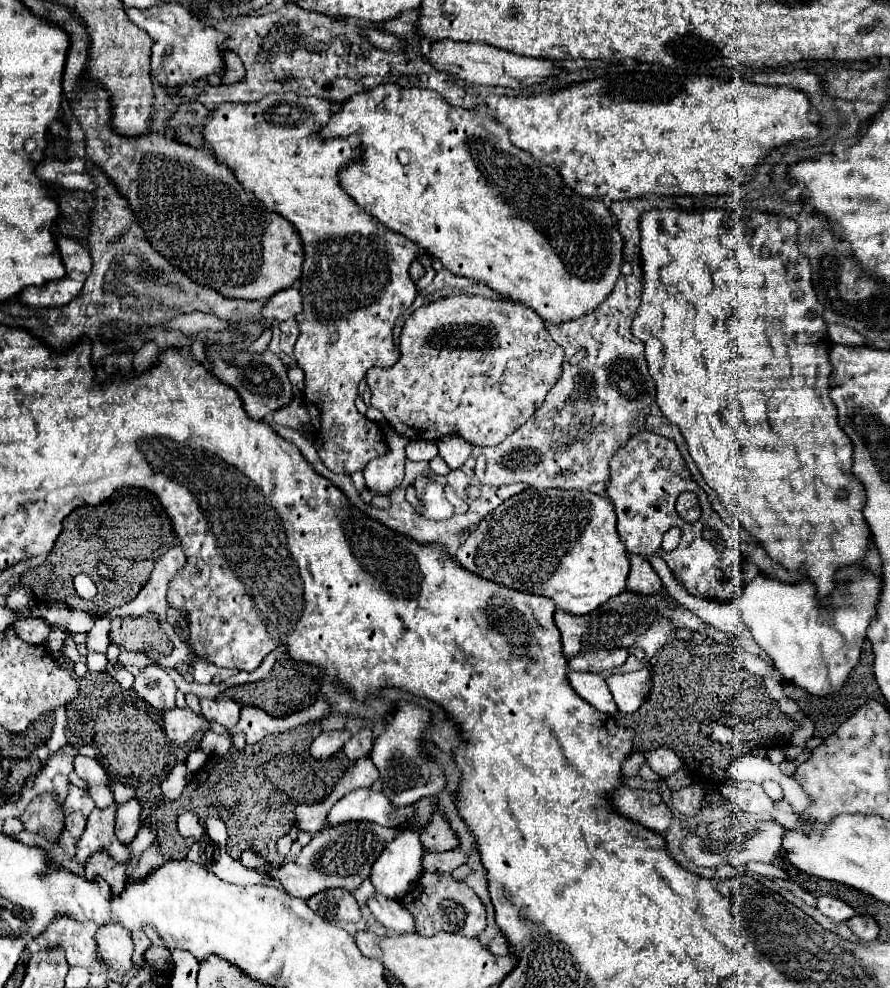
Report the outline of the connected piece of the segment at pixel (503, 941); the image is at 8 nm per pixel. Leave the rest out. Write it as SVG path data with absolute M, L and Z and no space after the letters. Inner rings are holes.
M499 932L493 940L491 940L491 944L489 944L489 950L493 950L493 954L507 954L509 952L509 940Z

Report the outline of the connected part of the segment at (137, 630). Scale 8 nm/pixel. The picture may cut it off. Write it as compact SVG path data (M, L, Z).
M151 612L141 618L133 618L133 620L121 618L121 624L113 626L111 642L115 642L117 646L125 646L131 652L153 650L153 652L169 654L173 650L171 640L159 626L157 616Z

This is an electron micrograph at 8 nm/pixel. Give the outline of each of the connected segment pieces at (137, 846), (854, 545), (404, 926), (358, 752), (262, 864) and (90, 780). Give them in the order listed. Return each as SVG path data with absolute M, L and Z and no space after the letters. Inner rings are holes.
M149 824L149 826L141 826L139 832L137 832L137 836L133 838L133 842L129 844L131 856L137 856L137 854L145 852L145 850L155 842L155 836L157 836L157 832L155 832L153 824Z
M705 208L705 210L647 210L641 214L639 218L639 230L641 230L641 244L639 244L639 250L641 250L641 270L643 270L643 290L641 290L641 304L639 304L639 310L637 310L637 316L633 318L633 324L631 324L631 334L639 340L643 340L645 344L645 358L647 358L647 364L649 364L649 374L657 386L657 404L661 408L661 412L665 414L665 418L669 418L669 422L677 424L685 442L687 442L687 448L689 448L689 454L693 458L693 462L697 464L699 472L703 474L705 482L717 492L719 500L727 506L729 514L731 516L737 516L737 520L745 526L745 530L757 538L757 542L767 550L767 554L777 560L779 564L783 564L789 572L801 572L805 578L809 578L815 586L817 586L817 594L819 598L827 598L833 588L835 588L835 572L839 566L847 566L847 564L855 564L855 562L863 562L865 554L867 554L867 544L869 544L869 526L863 518L863 504L865 504L865 496L863 496L863 486L859 480L855 480L853 472L851 472L851 460L853 460L853 444L849 440L849 436L839 428L837 424L837 408L833 404L833 400L829 398L829 376L831 376L831 362L829 362L829 350L831 350L831 340L829 340L829 334L827 334L827 324L823 320L823 306L819 304L817 300L817 294L813 290L813 284L811 284L811 264L809 264L809 258L799 250L797 246L797 232L799 232L799 224L791 218L785 218L781 214L771 214L771 212L759 212L759 210L717 210L717 208Z
M373 894L369 900L367 900L367 908L373 912L373 916L385 926L385 928L391 928L391 930L397 930L397 932L415 932L413 930L413 916L403 908L399 906L397 900L391 900L391 898L385 898L383 894Z
M363 728L361 732L351 736L351 740L343 746L343 752L351 762L355 762L355 760L367 756L371 746L373 746L373 732L371 732L371 728Z
M351 820L337 826L321 828L293 862L285 862L279 868L271 868L261 854L255 854L251 850L245 850L239 860L245 868L273 876L273 880L277 880L291 896L303 900L327 888L345 888L353 892L365 880L365 876L369 876L373 862L383 852L385 844L389 844L397 836L397 832L399 830L387 830L375 822Z
M79 754L73 760L73 770L89 784L89 794L99 808L109 808L113 804L113 794L107 788L107 774L97 760Z

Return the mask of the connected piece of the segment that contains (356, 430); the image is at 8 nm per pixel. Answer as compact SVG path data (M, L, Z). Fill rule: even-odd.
M285 92L285 94L269 94L265 96L263 100L255 102L255 104L221 104L205 122L205 128L203 128L203 136L205 136L205 142L211 146L211 150L215 152L217 156L217 162L229 166L237 180L245 186L245 190L253 190L255 196L265 202L267 208L275 210L277 214L285 216L295 228L297 232L301 234L301 240L303 240L303 248L305 248L305 264L303 264L303 274L301 274L301 294L303 294L303 312L299 316L299 338L295 342L295 360L299 364L299 368L305 372L305 406L307 410L311 412L313 416L313 424L311 424L311 432L315 432L313 440L317 444L317 452L319 452L319 458L323 460L323 464L335 472L335 474L353 474L357 470L363 470L367 466L369 460L373 458L379 458L379 456L385 456L389 452L387 448L387 442L385 442L385 436L381 432L381 428L367 420L365 416L361 416L355 408L355 398L357 398L357 384L365 378L365 372L373 366L383 366L383 368L389 368L393 366L397 360L399 360L399 350L397 346L393 344L393 324L397 320L397 316L401 316L405 312L405 302L397 302L397 294L405 294L407 290L407 260L417 260L419 256L425 256L427 252L417 246L415 242L411 242L409 238L405 238L403 234L399 232L393 232L389 228L385 228L381 222L373 220L373 216L369 216L361 206L357 206L357 202L353 198L349 198L349 194L345 194L345 190L341 190L341 184L339 184L339 170L351 162L361 162L363 154L361 154L361 142L359 138L331 138L331 140L325 140L321 138L321 130L329 124L329 118L333 114L333 104L329 100L321 100L321 98L301 98L293 92Z

